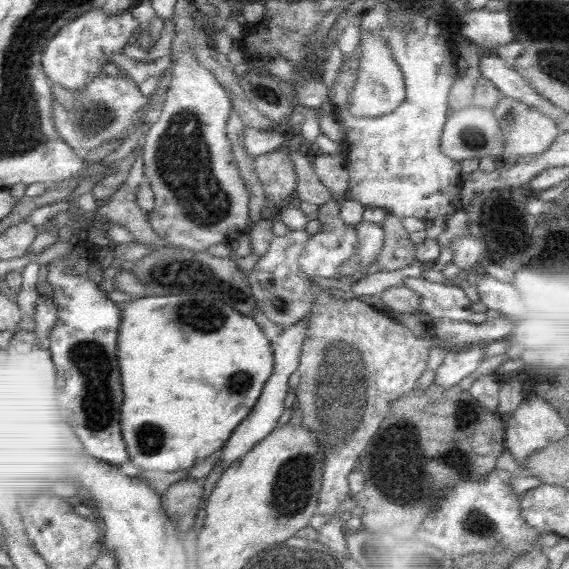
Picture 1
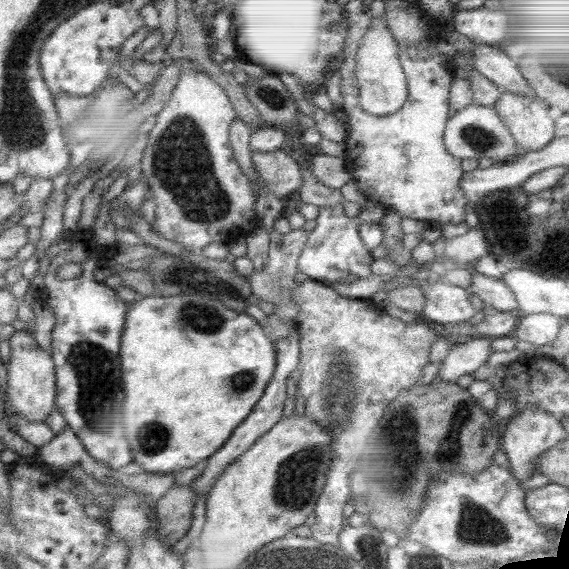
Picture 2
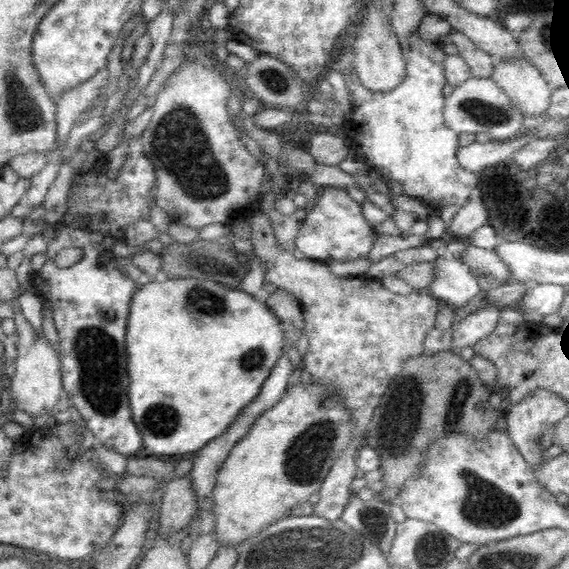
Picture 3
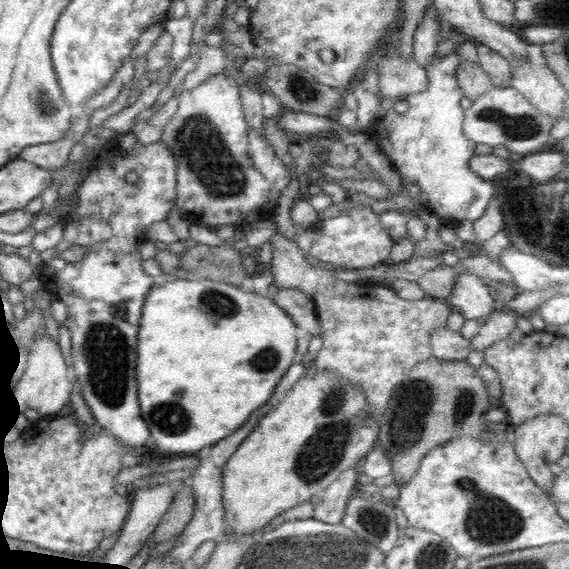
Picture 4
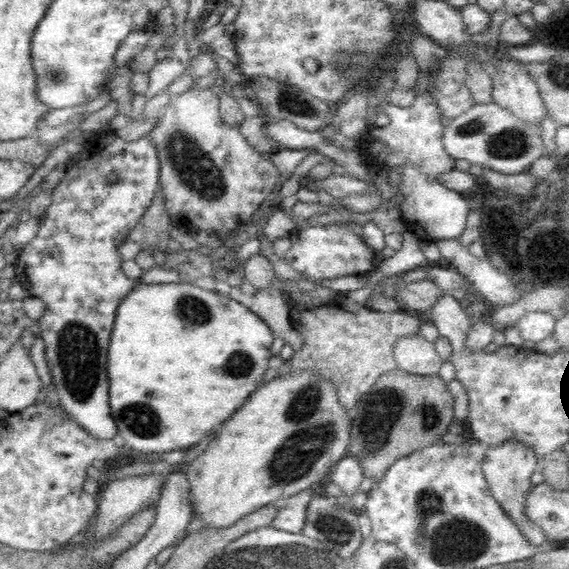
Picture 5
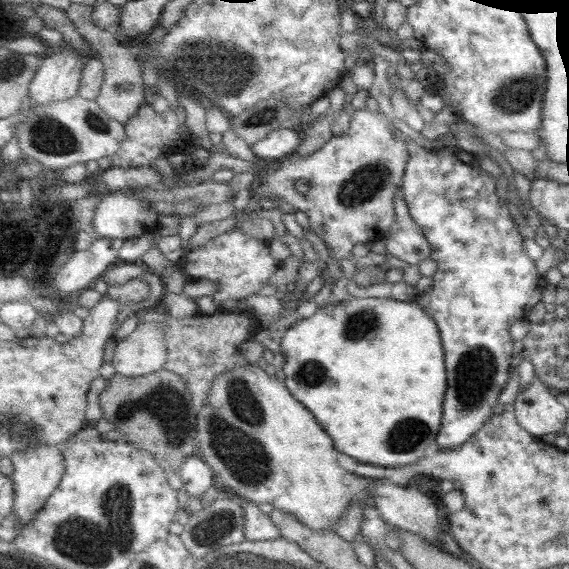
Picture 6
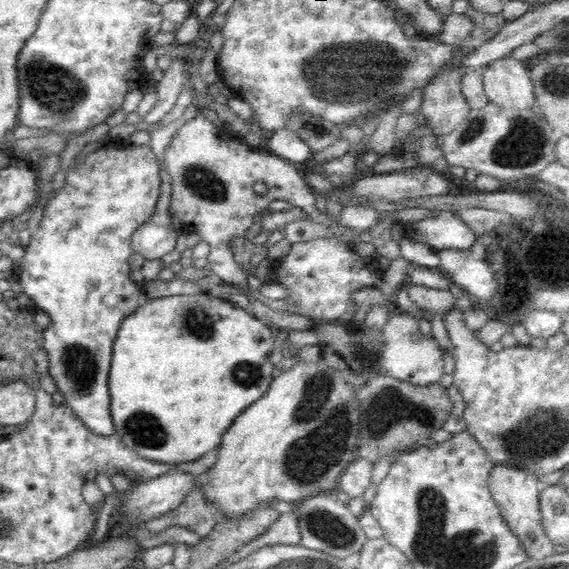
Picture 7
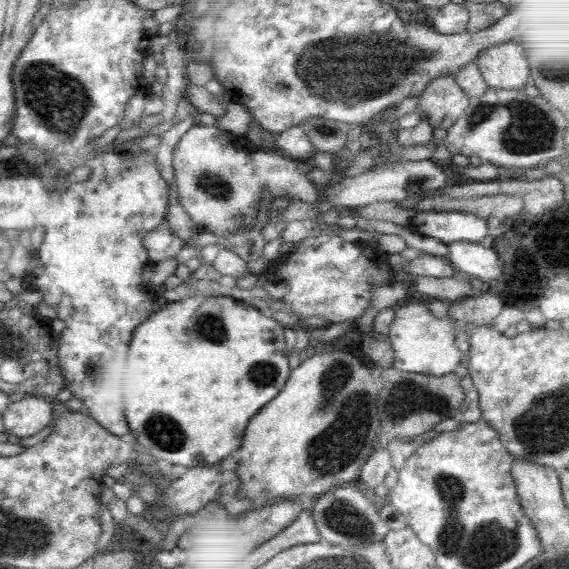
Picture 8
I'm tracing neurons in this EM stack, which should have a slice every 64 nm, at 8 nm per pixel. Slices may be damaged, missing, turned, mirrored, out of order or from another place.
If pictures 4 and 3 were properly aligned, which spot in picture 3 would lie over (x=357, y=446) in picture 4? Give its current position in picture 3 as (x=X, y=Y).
(x=351, y=440)

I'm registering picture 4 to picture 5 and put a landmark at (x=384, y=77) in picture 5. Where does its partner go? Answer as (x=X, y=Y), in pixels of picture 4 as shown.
(x=400, y=65)

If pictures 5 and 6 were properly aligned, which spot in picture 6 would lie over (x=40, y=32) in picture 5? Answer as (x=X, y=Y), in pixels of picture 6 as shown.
(x=532, y=55)

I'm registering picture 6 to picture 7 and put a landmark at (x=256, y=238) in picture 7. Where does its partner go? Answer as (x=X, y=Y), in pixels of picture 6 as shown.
(x=304, y=237)

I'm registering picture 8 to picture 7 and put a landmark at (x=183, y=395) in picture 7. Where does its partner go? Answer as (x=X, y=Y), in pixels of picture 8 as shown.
(x=198, y=398)

